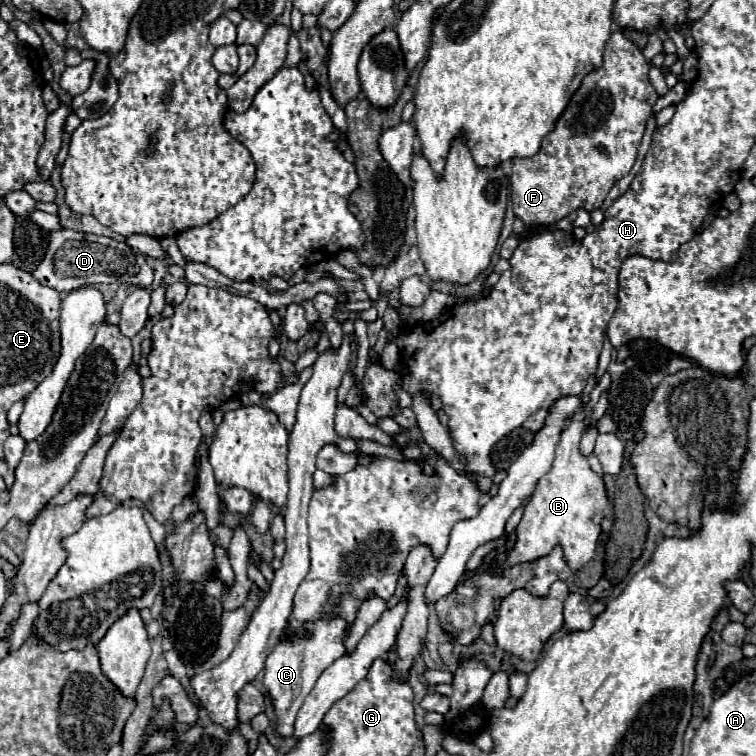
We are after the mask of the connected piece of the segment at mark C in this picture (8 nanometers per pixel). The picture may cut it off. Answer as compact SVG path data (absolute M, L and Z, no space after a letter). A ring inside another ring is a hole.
M325 614L323 618L319 618L315 622L305 622L303 630L295 632L295 634L289 630L289 626L283 628L283 634L281 634L277 646L265 660L265 678L263 678L263 684L269 690L269 696L271 696L271 702L275 708L279 736L283 736L283 738L293 736L293 730L295 730L293 722L295 722L295 716L297 716L305 696L311 692L311 688L315 686L321 672L333 660L343 656L345 630L347 630L347 622L345 622L345 618L341 618L337 614Z

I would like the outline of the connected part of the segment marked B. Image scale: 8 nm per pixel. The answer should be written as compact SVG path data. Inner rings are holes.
M585 406L583 412L575 416L575 424L571 424L567 432L563 432L563 440L559 440L551 472L539 480L535 492L531 494L531 500L527 502L523 518L517 526L517 542L507 558L509 566L547 556L547 552L551 552L555 544L563 546L565 560L573 572L583 568L593 558L601 534L601 520L605 518L605 508L609 500L601 476L597 476L589 468L587 458L579 452L583 418Z

